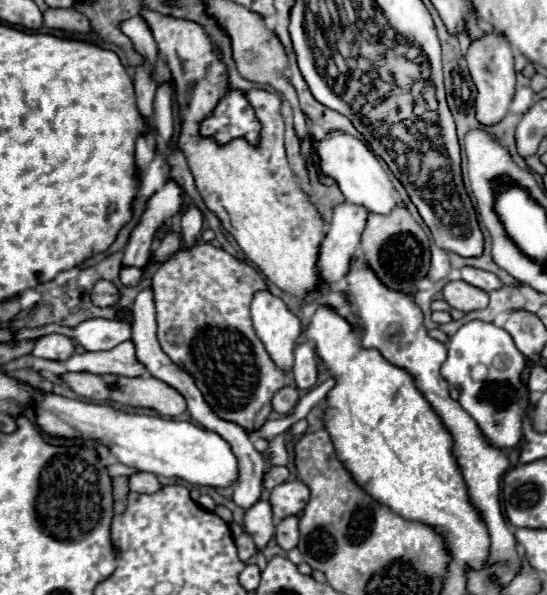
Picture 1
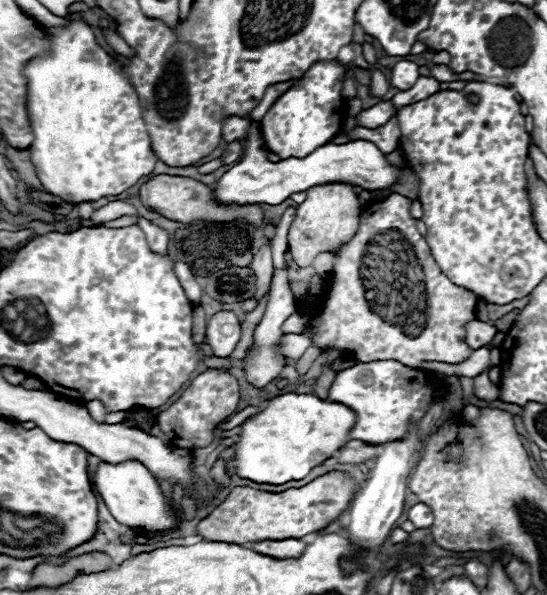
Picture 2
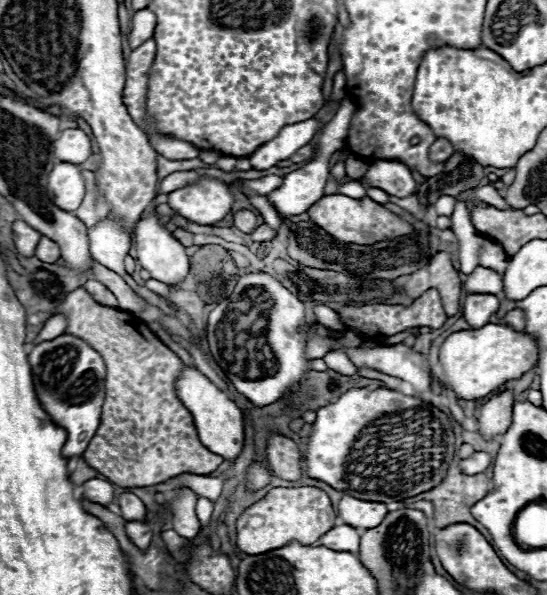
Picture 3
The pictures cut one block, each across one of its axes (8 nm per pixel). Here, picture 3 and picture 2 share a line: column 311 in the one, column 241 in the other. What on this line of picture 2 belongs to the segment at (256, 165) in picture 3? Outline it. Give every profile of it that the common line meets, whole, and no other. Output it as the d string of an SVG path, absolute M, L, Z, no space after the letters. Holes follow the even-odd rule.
M228 118L224 122L224 128L222 128L222 138L232 144L232 142L240 142L240 140L246 140L248 132L250 132L250 126L252 126L252 120L248 118Z

